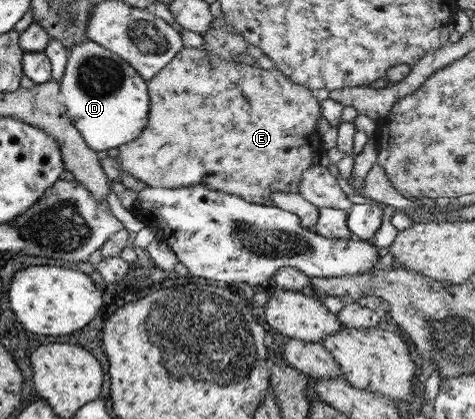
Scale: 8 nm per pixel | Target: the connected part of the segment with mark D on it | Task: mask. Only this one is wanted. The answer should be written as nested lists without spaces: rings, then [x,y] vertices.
[[[87,39],[70,46],[66,65],[58,82],[59,92],[71,126],[91,150],[102,153],[131,142],[147,126],[148,92],[146,80],[121,59]]]

